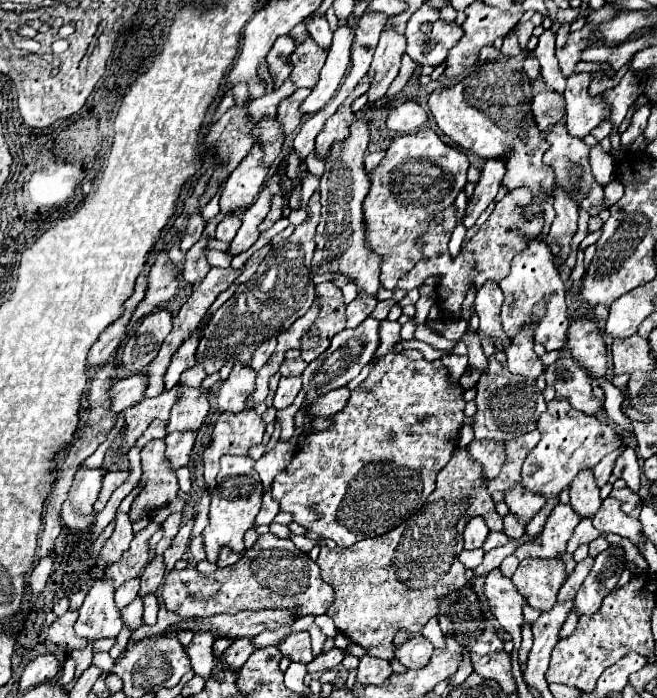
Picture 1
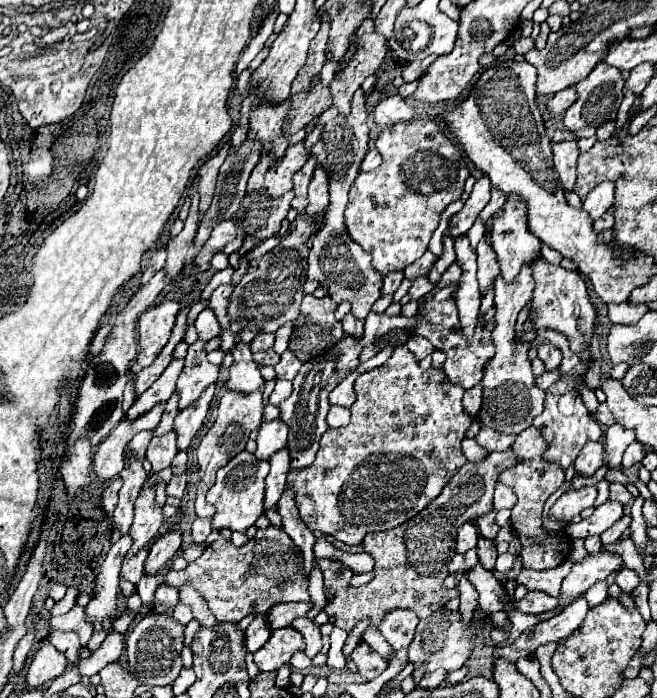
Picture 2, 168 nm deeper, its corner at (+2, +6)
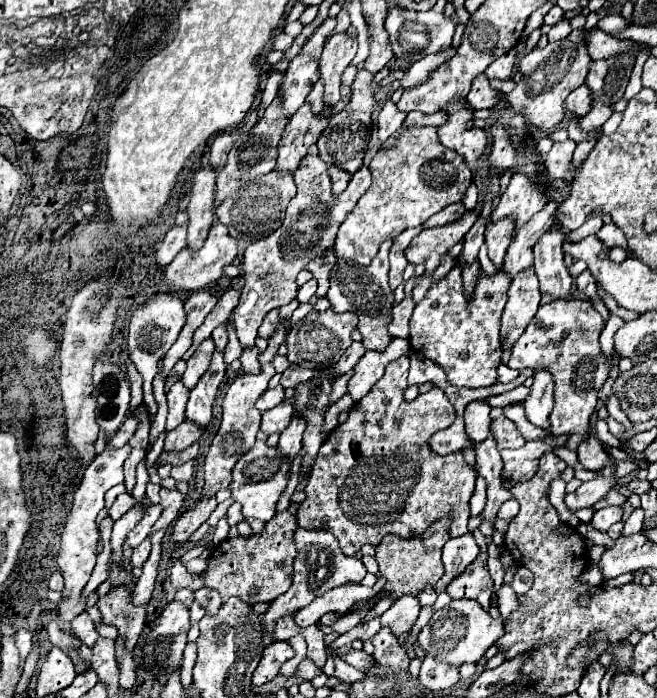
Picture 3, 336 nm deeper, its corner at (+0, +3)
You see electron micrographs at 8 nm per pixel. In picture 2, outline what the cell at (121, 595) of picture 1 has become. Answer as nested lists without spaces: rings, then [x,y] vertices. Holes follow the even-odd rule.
[[[141,549],[139,555],[135,555],[131,561],[125,561],[121,567],[121,577],[125,581],[131,581],[133,585],[139,583],[139,579],[143,577],[143,563],[147,559],[147,549]]]

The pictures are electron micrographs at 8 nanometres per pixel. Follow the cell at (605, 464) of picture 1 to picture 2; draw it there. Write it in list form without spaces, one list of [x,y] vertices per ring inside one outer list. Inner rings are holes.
[[[615,423],[605,433],[605,461],[609,468],[621,465],[621,455],[629,443],[636,441],[634,429],[627,429]]]

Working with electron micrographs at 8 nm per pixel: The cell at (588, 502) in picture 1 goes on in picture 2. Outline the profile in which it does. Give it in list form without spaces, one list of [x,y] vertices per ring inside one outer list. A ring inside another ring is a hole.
[[[587,443],[581,449],[581,455],[575,459],[573,467],[575,467],[577,475],[593,475],[603,465],[605,465],[603,445],[601,443]]]

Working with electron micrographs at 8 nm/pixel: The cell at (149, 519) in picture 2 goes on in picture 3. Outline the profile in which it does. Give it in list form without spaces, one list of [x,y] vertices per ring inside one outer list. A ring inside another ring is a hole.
[[[161,488],[161,504],[163,504],[163,514],[159,518],[159,522],[155,522],[153,526],[153,532],[155,530],[161,530],[161,528],[167,528],[177,516],[179,516],[179,510],[183,506],[183,494],[175,488],[175,490],[167,490],[167,488]]]

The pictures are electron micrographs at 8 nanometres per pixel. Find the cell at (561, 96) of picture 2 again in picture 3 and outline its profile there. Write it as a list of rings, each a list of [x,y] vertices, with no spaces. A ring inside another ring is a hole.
[[[583,84],[579,86],[579,90],[573,90],[569,96],[567,96],[567,102],[565,102],[565,108],[573,114],[573,116],[585,116],[593,106],[593,98],[591,98],[591,90]]]

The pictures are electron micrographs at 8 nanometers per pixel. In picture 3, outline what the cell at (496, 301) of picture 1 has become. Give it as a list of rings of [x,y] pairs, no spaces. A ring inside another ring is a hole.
[[[501,218],[497,222],[489,222],[485,230],[485,244],[489,248],[489,258],[495,266],[503,266],[505,252],[511,244],[515,228],[515,218]]]

